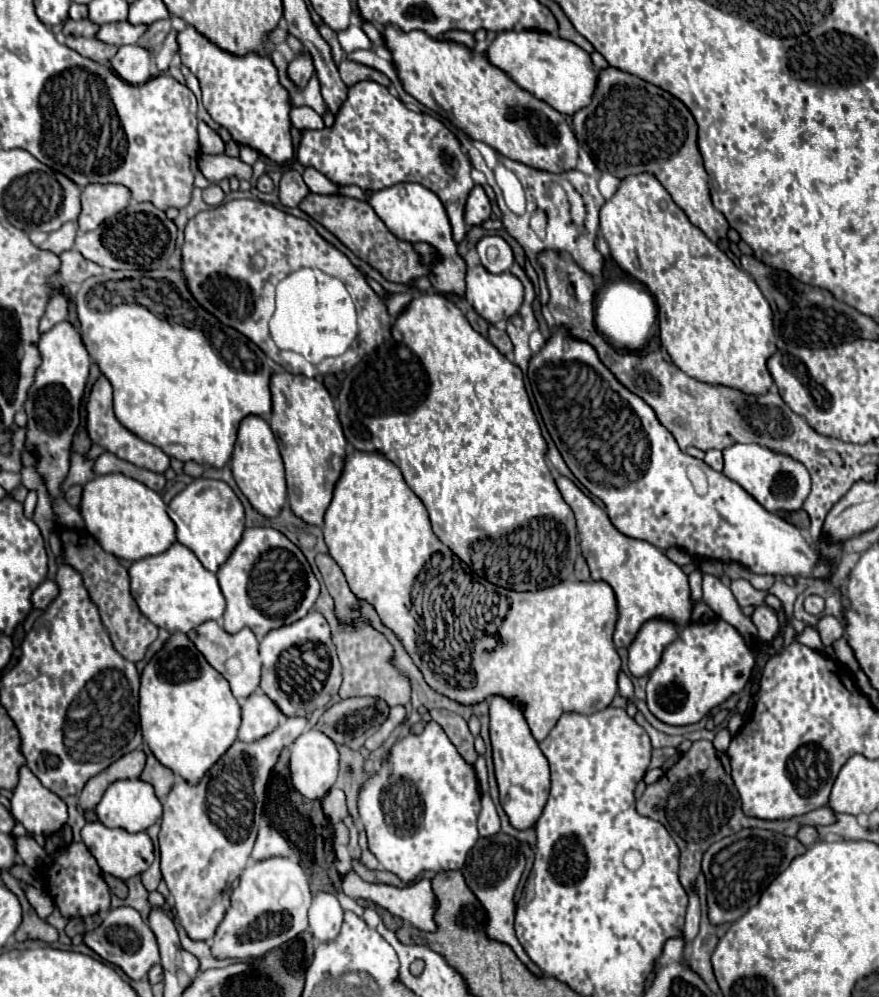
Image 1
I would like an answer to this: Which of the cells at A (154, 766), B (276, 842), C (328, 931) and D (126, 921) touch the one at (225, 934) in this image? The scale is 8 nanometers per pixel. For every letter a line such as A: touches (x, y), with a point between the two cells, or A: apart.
A: apart
B: touches (271, 856)
C: touches (308, 911)
D: apart

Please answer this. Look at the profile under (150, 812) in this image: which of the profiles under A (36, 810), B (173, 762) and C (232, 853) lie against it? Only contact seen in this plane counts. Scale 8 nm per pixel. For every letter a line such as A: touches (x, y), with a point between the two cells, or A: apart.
A: apart
B: apart
C: touches (162, 810)

